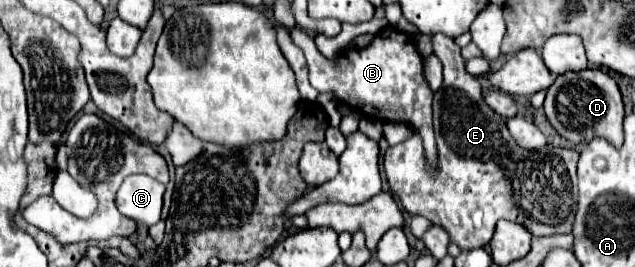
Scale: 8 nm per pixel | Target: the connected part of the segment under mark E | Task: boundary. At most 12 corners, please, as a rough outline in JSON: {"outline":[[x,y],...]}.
{"outline":[[454,39],[418,133],[384,153],[410,215],[460,249],[498,219],[570,233],[578,151],[520,149]]}

